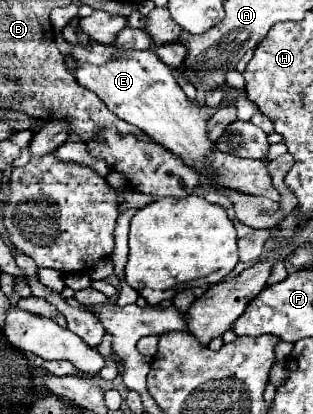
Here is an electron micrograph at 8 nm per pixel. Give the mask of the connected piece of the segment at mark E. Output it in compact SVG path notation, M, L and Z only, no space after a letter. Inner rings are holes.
M100 42L68 46L74 60L72 74L80 86L94 92L118 118L138 126L158 144L180 154L188 166L204 166L204 156L214 148L206 134L206 122L216 108L190 102L178 86L172 68L162 64L152 50L120 50L120 46L100 46Z

